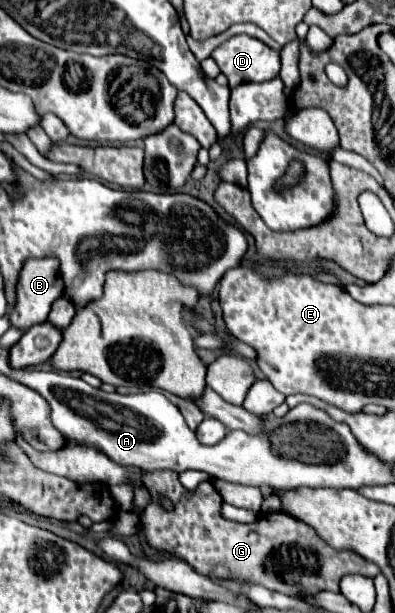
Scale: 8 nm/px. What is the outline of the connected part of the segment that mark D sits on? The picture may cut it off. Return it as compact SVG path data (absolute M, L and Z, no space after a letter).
M245 34L223 42L213 50L211 56L227 76L229 88L235 88L243 82L271 80L271 76L277 76L281 70L279 52Z

